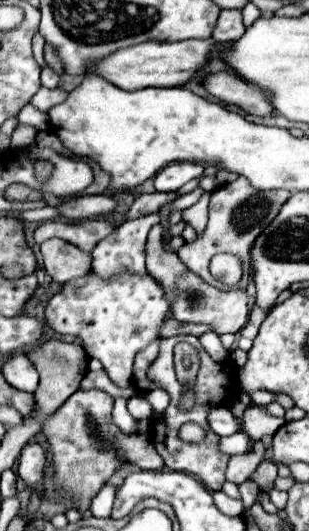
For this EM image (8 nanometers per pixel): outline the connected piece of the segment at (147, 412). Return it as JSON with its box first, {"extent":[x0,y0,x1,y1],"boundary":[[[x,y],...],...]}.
{"extent":[128,397,152,419],"boundary":[[[140,397],[128,399],[128,411],[130,411],[130,415],[134,419],[148,419],[148,417],[152,417],[150,405],[144,399],[140,399]]]}

